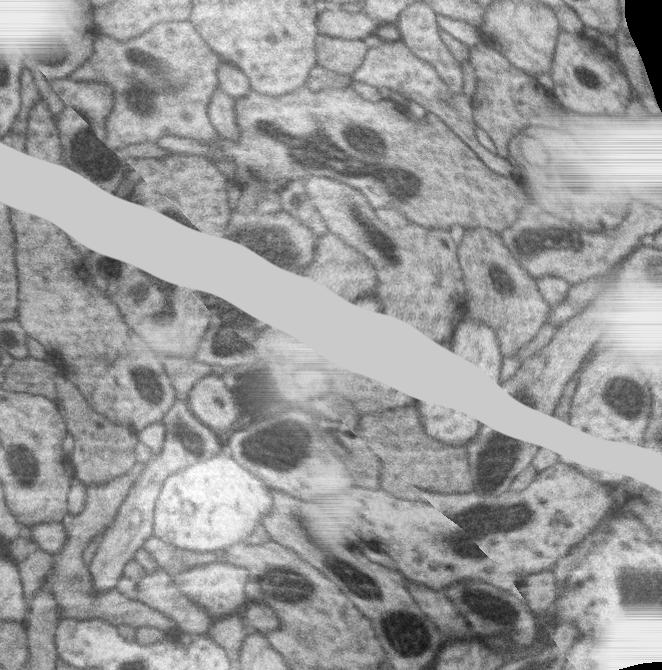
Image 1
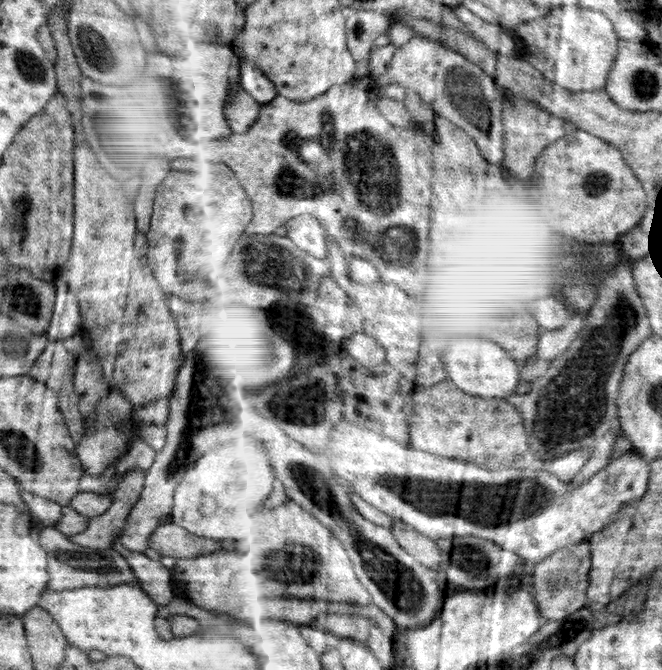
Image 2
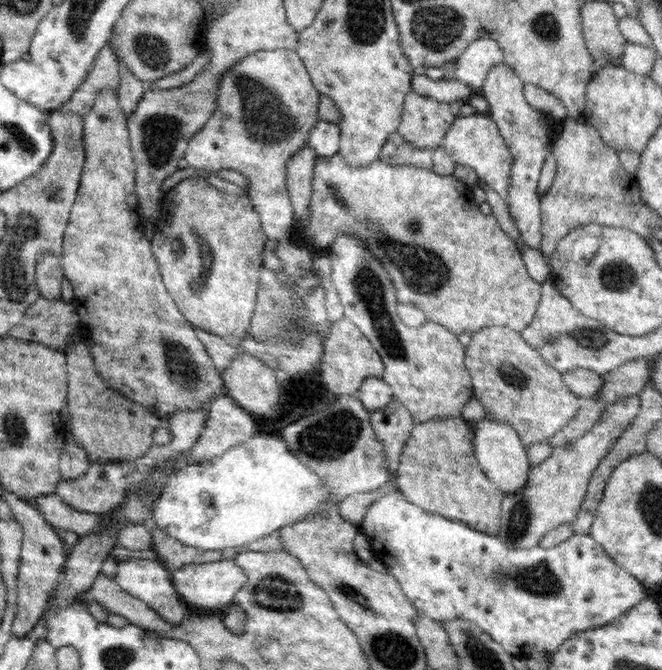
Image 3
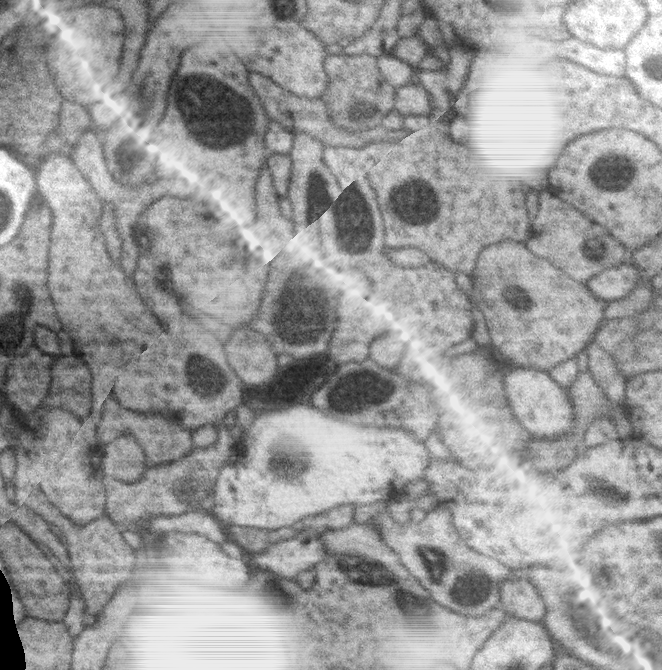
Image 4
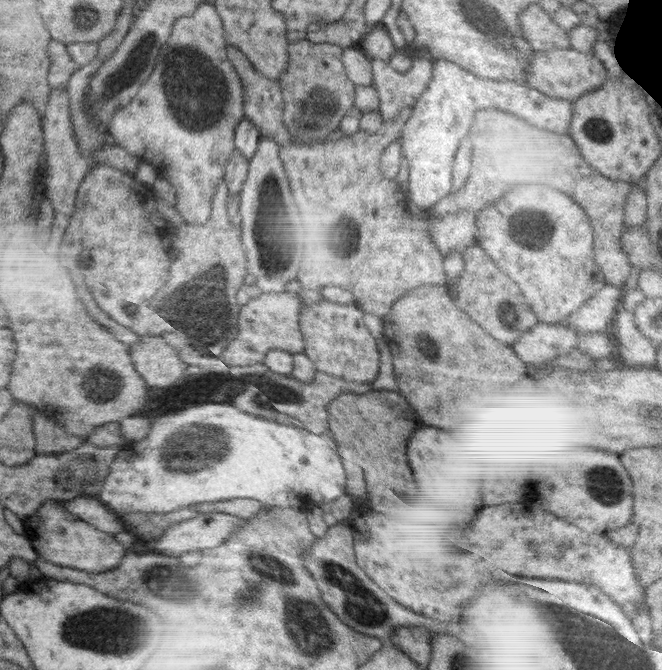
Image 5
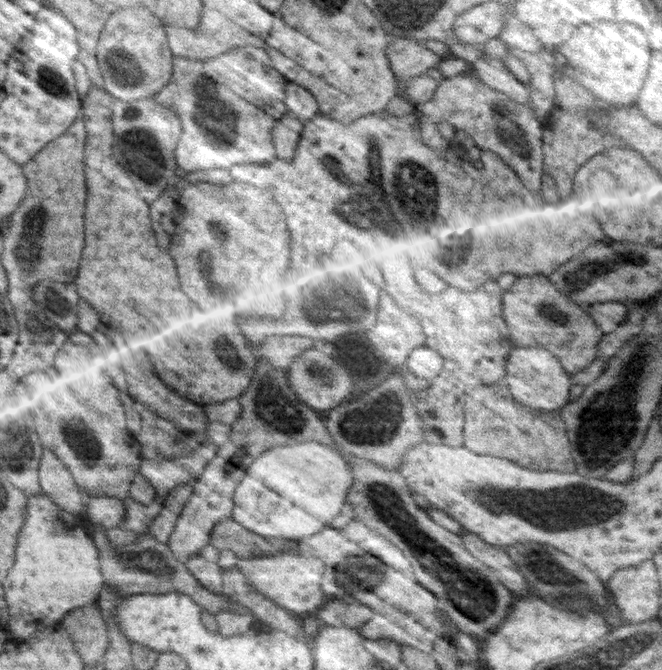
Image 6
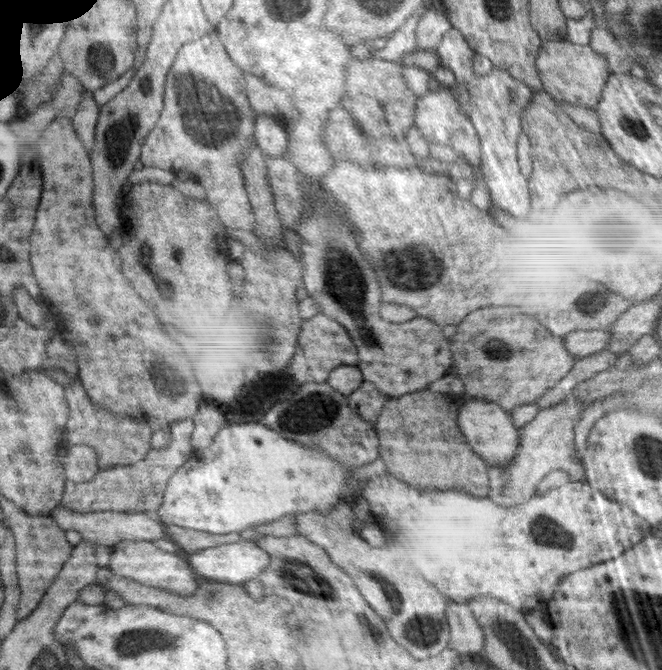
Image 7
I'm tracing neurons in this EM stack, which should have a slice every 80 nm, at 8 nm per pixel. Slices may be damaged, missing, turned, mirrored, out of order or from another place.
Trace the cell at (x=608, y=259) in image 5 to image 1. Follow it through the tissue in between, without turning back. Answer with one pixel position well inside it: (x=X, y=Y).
(x=508, y=95)

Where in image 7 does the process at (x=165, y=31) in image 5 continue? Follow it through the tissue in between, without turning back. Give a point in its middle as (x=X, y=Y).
(x=122, y=127)

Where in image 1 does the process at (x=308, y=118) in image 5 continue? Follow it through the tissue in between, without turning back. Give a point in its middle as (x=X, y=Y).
(x=343, y=57)

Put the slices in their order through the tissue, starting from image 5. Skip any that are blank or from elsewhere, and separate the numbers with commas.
5, 4, 7, 3, 1, 6, 2

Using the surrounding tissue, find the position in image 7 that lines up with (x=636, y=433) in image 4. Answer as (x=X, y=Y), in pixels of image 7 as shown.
(x=588, y=478)

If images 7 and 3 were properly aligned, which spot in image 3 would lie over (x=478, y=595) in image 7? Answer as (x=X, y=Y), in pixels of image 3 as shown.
(x=465, y=627)

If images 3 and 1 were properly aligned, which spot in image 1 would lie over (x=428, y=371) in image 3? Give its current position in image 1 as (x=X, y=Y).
(x=422, y=275)

